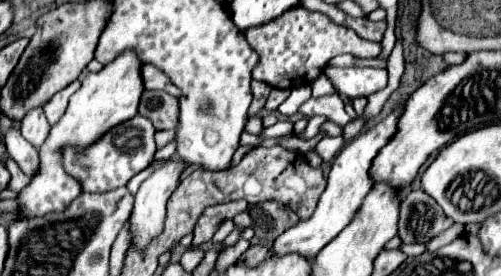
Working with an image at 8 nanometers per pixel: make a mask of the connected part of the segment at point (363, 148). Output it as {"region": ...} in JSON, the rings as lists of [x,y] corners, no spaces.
{"region":[[[398,104],[384,120],[380,120],[374,128],[358,134],[354,140],[346,142],[344,148],[336,154],[336,160],[332,162],[332,170],[328,174],[328,186],[324,194],[320,196],[316,212],[304,222],[300,220],[292,228],[288,228],[282,236],[276,238],[274,242],[274,254],[284,256],[288,252],[296,252],[304,258],[316,258],[316,254],[330,242],[334,240],[354,218],[356,210],[360,208],[364,196],[370,192],[374,180],[370,176],[370,166],[376,154],[386,146],[386,142],[396,134],[398,130],[398,118],[402,114],[402,104]]]}

